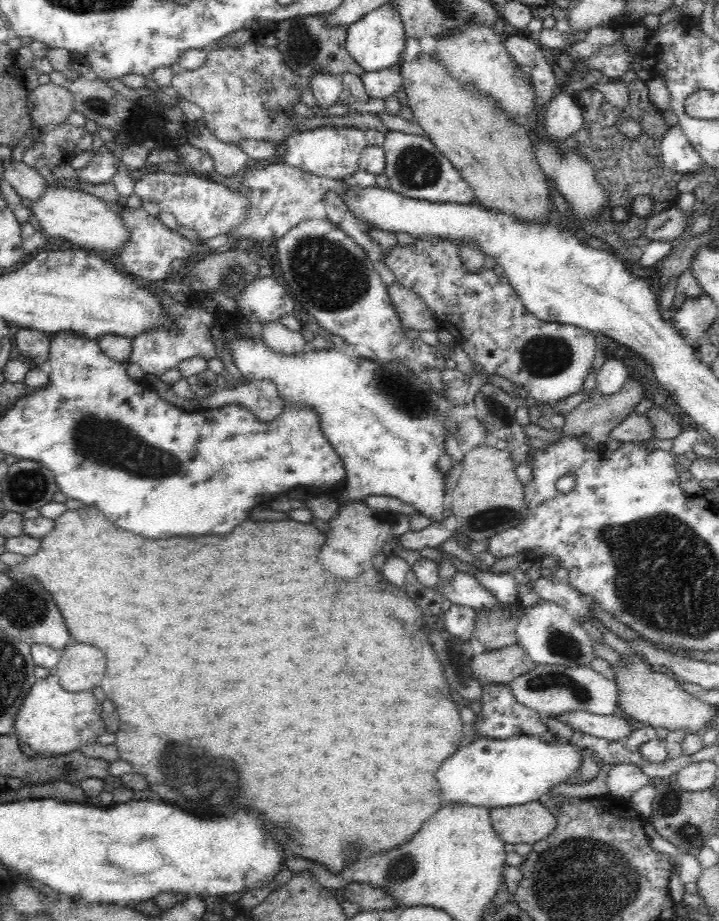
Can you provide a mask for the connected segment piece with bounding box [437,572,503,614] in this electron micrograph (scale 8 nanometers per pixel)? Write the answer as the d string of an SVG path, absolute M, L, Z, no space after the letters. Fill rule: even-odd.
M456 572L450 584L440 582L437 590L452 604L469 606L476 614L498 610L498 604L503 604L491 590L484 588L482 583L469 573Z

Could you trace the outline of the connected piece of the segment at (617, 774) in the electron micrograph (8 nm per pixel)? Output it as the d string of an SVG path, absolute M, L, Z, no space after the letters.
M614 765L608 770L609 794L616 799L628 801L638 790L648 786L649 781L635 765Z

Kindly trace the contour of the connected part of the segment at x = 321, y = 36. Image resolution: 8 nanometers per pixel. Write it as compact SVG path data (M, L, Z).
M324 15L285 21L274 30L274 38L278 41L275 48L282 54L284 65L288 67L290 72L295 72L302 82L310 83L310 78L314 74L340 76L345 72L350 72L361 79L366 74L366 70L358 66L356 60L353 60L348 53L345 46L347 30L342 27L333 30L326 29Z

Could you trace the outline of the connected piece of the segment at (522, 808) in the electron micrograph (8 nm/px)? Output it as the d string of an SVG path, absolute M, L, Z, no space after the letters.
M538 800L518 806L492 808L489 810L489 819L496 836L499 836L500 840L506 844L535 843L548 836L556 824L555 816L552 816L551 812L544 808L544 804Z

